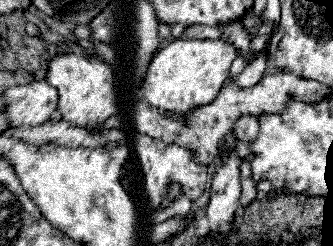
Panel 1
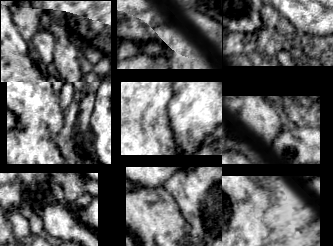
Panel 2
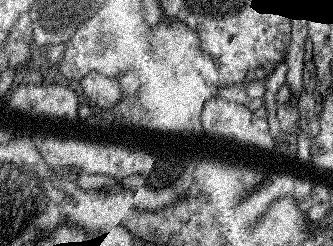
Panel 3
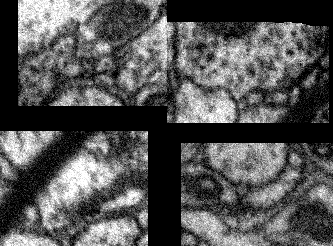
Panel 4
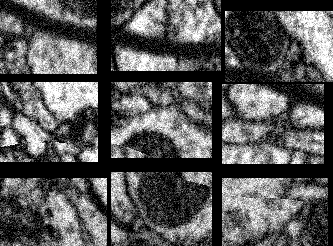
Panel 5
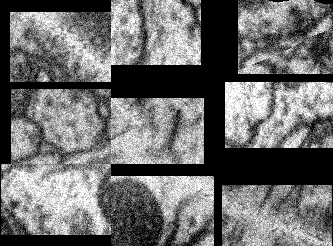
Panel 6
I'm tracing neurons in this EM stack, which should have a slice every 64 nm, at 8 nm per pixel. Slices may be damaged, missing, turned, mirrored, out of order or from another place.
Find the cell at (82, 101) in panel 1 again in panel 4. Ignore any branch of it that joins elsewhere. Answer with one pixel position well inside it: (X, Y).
(243, 154)

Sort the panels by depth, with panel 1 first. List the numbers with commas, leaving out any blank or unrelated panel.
1, 6, 5, 3, 2, 4

